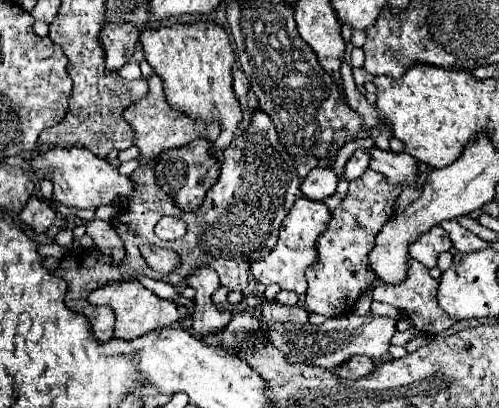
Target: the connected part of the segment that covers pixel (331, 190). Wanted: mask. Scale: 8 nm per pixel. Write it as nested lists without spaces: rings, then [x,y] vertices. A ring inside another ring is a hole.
[[[315,167],[305,181],[301,183],[301,193],[311,199],[311,201],[323,201],[331,195],[335,195],[335,187],[337,187],[337,175],[333,173],[333,169],[321,169]]]

